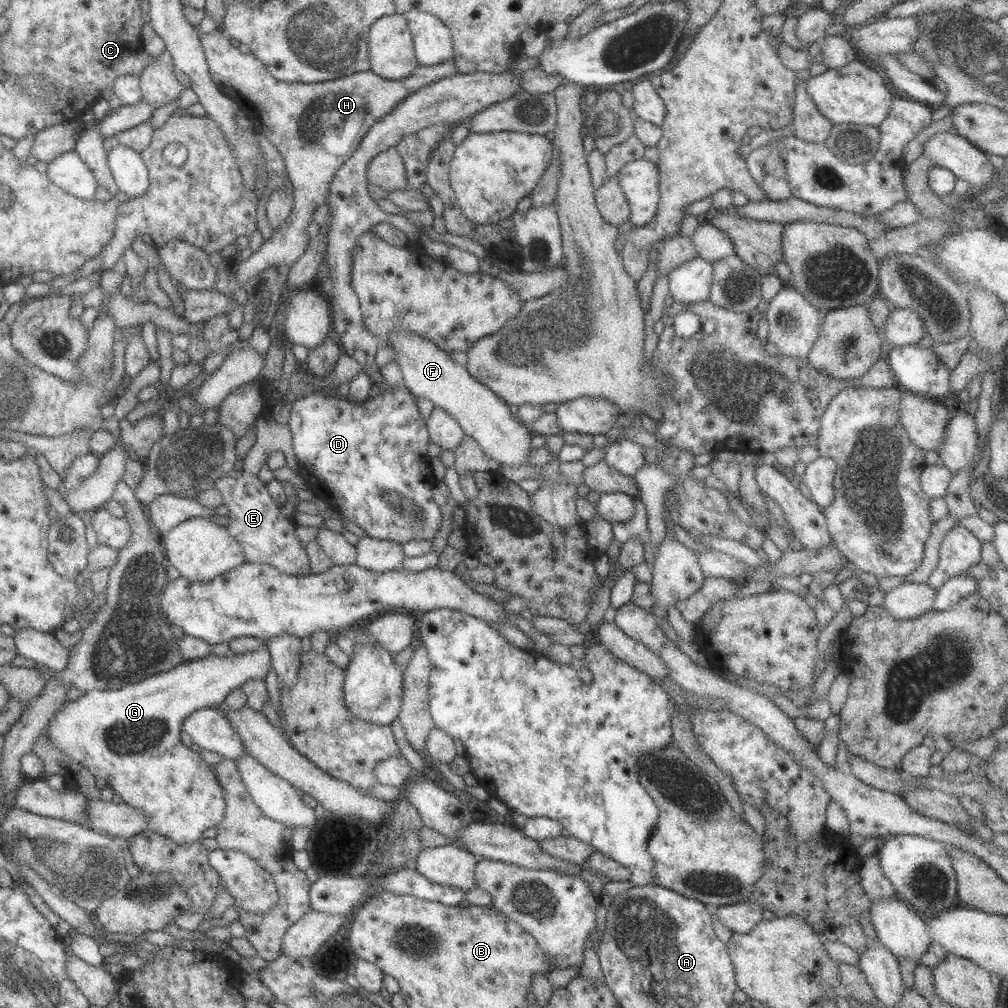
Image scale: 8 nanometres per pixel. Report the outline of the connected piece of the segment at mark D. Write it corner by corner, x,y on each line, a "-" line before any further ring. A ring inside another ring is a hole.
386,385
379,391
374,392
369,399
362,403
351,401
347,397
329,398
321,395
318,391
314,391
308,396
297,398
293,401
287,425
292,434
292,450
294,451
295,458
297,458
299,470
305,476
306,481
310,483
311,490
321,496
333,511
342,514
347,521
357,524
365,532
365,536
403,544
408,540
432,539
437,534
442,523
442,516
439,507
437,507
437,504
431,498
431,490
433,490
435,478
430,474
428,467
430,456
425,453
430,440
428,438
426,423
423,423
423,419
419,416
419,411
415,405
415,396
411,395
407,389
398,390
396,387
391,388

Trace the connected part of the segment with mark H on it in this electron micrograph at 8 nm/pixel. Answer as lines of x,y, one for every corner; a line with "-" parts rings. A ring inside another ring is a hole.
195,28
204,50
208,73
216,86
241,106
254,108
262,124
262,135
281,155
292,185
294,203
288,217
272,231
271,237
246,260
235,260
231,266
236,286
243,286
248,278
259,275
265,268
281,266
288,269
305,251
307,226
313,211
326,202
329,184
335,172
353,155
367,130
397,108
418,88
434,80
457,73
450,58
433,66
419,65
411,76
387,80
374,72
363,71
314,83
290,83
273,78
265,65
250,53
240,53
230,43
230,37
217,29
203,33

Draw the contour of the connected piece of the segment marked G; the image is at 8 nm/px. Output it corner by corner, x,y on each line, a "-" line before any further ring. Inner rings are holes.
267,644
263,645
261,649
257,649
255,652
244,653
241,655
233,655
233,657
219,657
208,655
201,659
195,659
186,661
177,667
170,669
169,671
161,672
160,674
149,676
138,680
133,684
123,685
118,689
101,689
90,690
83,693
80,697
72,702
67,701
58,711
54,712
53,718
49,719
47,726
47,735
49,735
49,743
53,744
57,750
64,752
69,758
76,760
81,766
88,768
89,772
95,778
103,778
108,782
108,786
111,786
113,792
121,797
121,802
127,806
132,806
137,810
140,810
140,814
146,818
146,828
151,832
160,834
167,837
169,840
177,844
189,844
201,839
203,830
207,828
215,828
224,817
224,810
226,807
224,801
224,792
221,785
217,782
213,769
205,764
205,761
200,757
197,752
191,750
187,746
183,746
180,741
180,732
182,731
183,720
186,716
193,711
199,710
203,707
213,707
221,704
227,693
234,688
241,688
242,684
248,680
263,679
268,673
271,667
271,656
267,651

